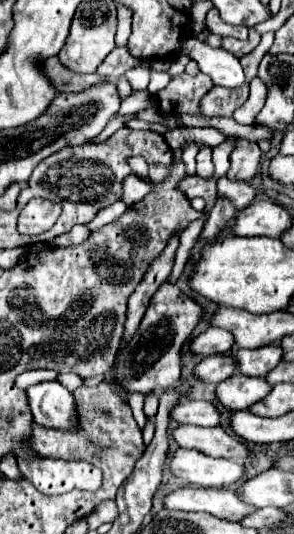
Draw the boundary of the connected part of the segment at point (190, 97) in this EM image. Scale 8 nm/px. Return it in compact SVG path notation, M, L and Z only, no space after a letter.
M181 74L177 78L173 78L159 94L157 94L157 102L159 102L159 110L169 112L169 114L199 114L199 100L205 92L209 92L213 88L211 78L207 78L205 74L197 74L197 76L189 76L189 74Z

